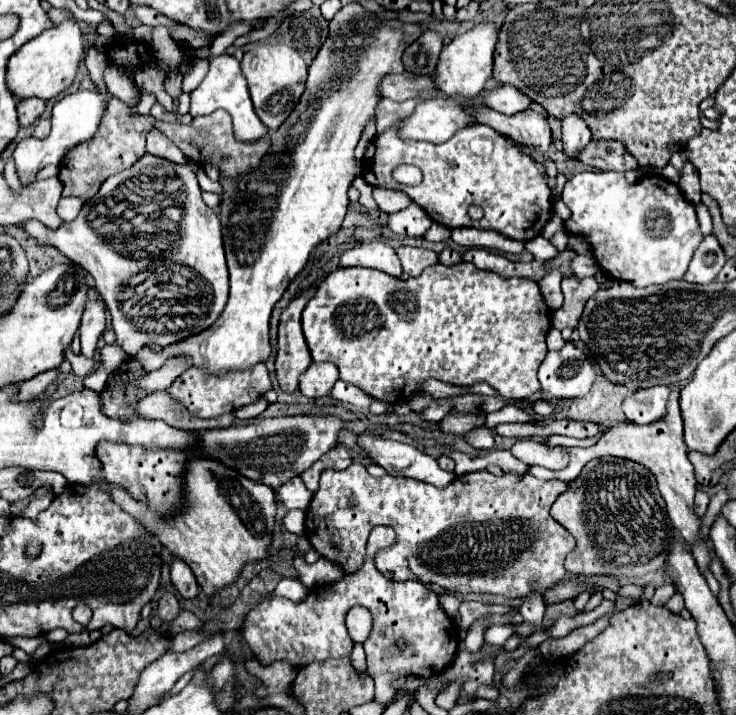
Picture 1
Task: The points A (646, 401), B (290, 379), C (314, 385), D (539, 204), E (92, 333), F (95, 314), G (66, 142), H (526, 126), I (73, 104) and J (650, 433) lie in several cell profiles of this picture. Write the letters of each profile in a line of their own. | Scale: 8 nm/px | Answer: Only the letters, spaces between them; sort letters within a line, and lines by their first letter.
A
B
C
D
E F
G I
H
J

